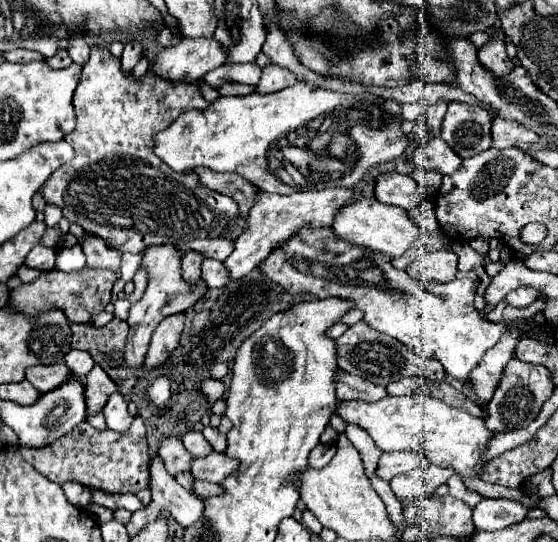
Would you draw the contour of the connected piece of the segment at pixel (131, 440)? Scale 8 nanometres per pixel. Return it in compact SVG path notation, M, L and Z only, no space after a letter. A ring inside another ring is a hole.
M141 417L125 433L99 431L87 421L77 425L71 433L57 439L45 449L19 449L27 463L31 463L49 481L65 483L77 481L85 487L97 487L107 493L139 493L149 487L149 447L145 439L145 423Z

